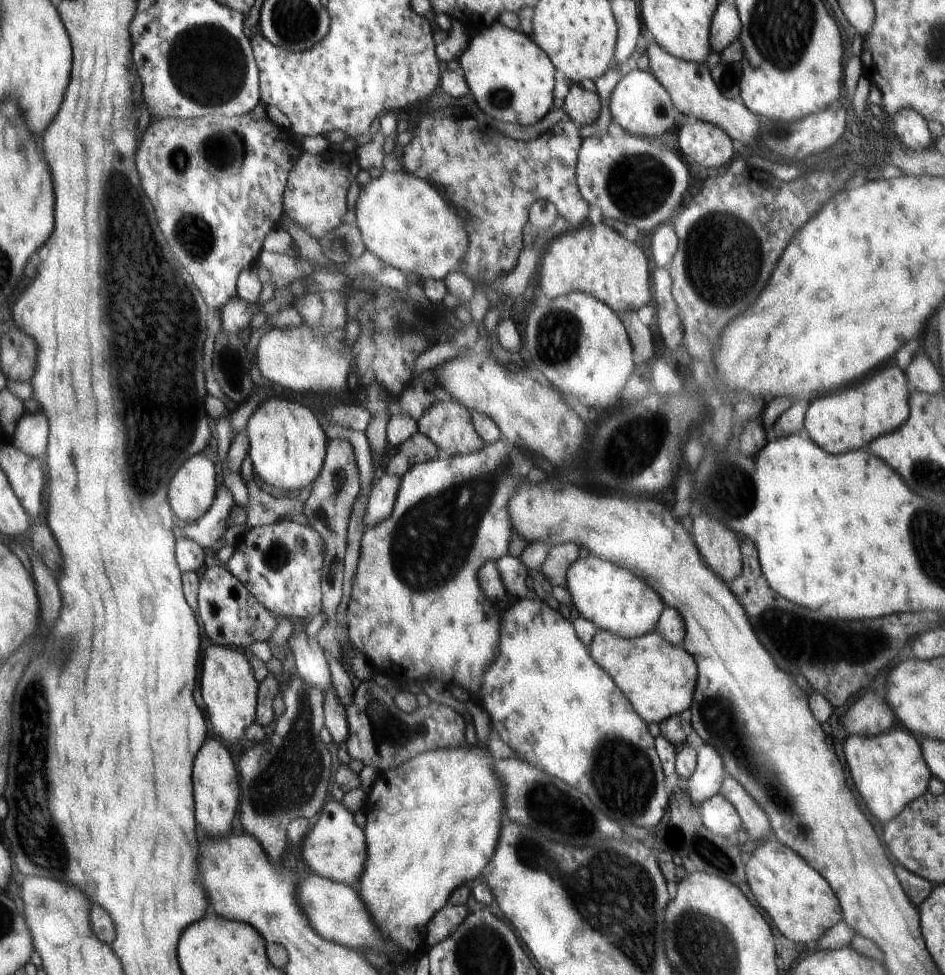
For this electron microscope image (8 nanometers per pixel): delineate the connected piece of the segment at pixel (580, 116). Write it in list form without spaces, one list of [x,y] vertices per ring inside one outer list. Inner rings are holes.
[[[570,85],[563,110],[580,126],[592,124],[600,118],[601,97],[596,91],[585,90],[581,85]]]

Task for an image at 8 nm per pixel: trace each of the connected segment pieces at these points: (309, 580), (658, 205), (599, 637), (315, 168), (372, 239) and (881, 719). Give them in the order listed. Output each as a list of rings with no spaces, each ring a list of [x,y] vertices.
[[[284,518],[278,519],[274,524],[252,527],[244,532],[236,544],[233,557],[225,566],[270,612],[282,618],[312,618],[314,614],[321,613],[323,606],[320,568],[324,568],[322,562],[325,562],[325,558],[322,558],[322,554],[325,554],[325,541],[321,533],[314,530],[310,524],[304,526],[294,520]]]
[[[624,130],[610,132],[602,138],[596,136],[586,138],[582,145],[576,173],[582,196],[590,206],[594,204],[602,210],[605,221],[620,220],[626,224],[634,224],[641,235],[645,232],[655,232],[656,228],[666,222],[672,222],[670,218],[674,210],[680,206],[686,188],[690,186],[688,166],[676,154],[672,154],[664,146],[650,142],[649,137],[631,135]]]
[[[598,629],[589,652],[597,664],[613,677],[633,709],[648,724],[658,724],[692,706],[692,694],[697,683],[696,662],[683,646],[671,645],[657,630],[640,638],[625,639]]]
[[[332,144],[324,154],[302,155],[289,172],[289,186],[284,192],[285,213],[319,241],[324,232],[342,224],[346,214],[346,192],[360,170],[356,155],[344,152],[338,144]]]
[[[382,170],[380,176],[357,188],[353,222],[358,227],[365,250],[400,272],[418,274],[422,281],[443,280],[449,272],[459,271],[464,260],[469,237],[462,218],[446,202],[445,197],[427,180],[406,171]]]
[[[872,690],[859,697],[844,718],[844,728],[849,736],[880,735],[892,724],[894,724],[893,710],[885,698],[880,698]]]

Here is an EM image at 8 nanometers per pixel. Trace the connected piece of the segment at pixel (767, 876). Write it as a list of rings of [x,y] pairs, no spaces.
[[[775,838],[761,842],[748,856],[746,878],[758,906],[770,916],[774,926],[792,942],[818,942],[822,935],[844,920],[840,898],[829,881],[793,849]]]

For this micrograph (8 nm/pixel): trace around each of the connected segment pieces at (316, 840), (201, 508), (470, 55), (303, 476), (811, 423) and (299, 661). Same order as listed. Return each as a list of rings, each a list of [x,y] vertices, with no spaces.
[[[331,796],[321,815],[317,817],[308,831],[302,845],[302,856],[308,868],[312,870],[312,874],[356,888],[356,885],[361,882],[368,860],[366,847],[368,845],[365,831],[353,819],[353,814],[341,802],[334,801]]]
[[[204,454],[186,462],[174,477],[170,498],[174,512],[180,519],[195,523],[208,514],[221,488],[218,466]]]
[[[499,21],[493,22],[487,29],[483,29],[472,37],[468,46],[459,55],[459,62],[465,72],[470,95],[482,112],[489,114],[496,120],[512,122],[512,124],[542,124],[546,116],[554,108],[554,88],[558,82],[557,65],[549,59],[549,55],[525,33],[507,29]]]
[[[270,398],[251,415],[246,430],[248,457],[256,474],[266,484],[292,492],[316,482],[327,455],[326,436],[320,422],[306,406],[284,398]]]
[[[890,364],[886,368],[882,368],[880,372],[876,372],[874,376],[870,376],[866,382],[860,382],[852,388],[846,388],[846,392],[834,392],[830,396],[824,396],[824,398],[816,398],[812,404],[809,404],[807,408],[808,412],[805,412],[805,426],[806,436],[802,438],[810,438],[814,436],[814,440],[818,440],[818,448],[822,448],[826,454],[836,454],[854,452],[854,449],[870,448],[870,444],[874,440],[878,439],[878,436],[884,436],[889,432],[894,432],[897,428],[900,428],[908,420],[908,416],[912,411],[912,408],[908,408],[908,388],[906,388],[906,376],[904,372]]]
[[[304,631],[297,638],[288,640],[295,658],[294,673],[311,687],[325,692],[332,685],[325,652],[315,638],[306,638]]]

